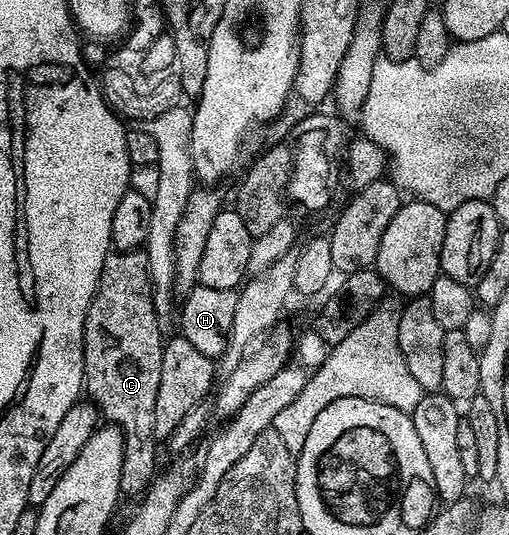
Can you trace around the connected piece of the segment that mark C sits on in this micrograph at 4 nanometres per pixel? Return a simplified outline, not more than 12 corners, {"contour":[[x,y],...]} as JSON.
{"contour":[[144,249],[103,260],[84,393],[123,432],[122,495],[158,471],[163,337]]}

